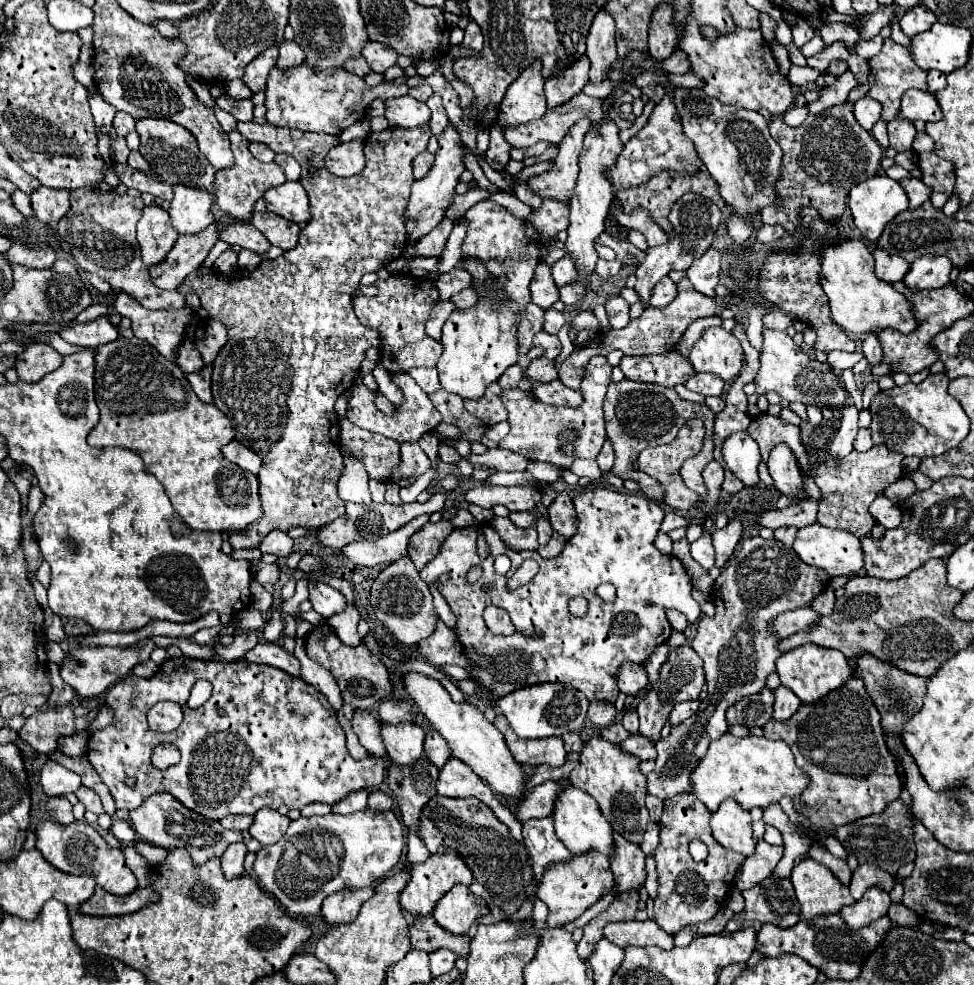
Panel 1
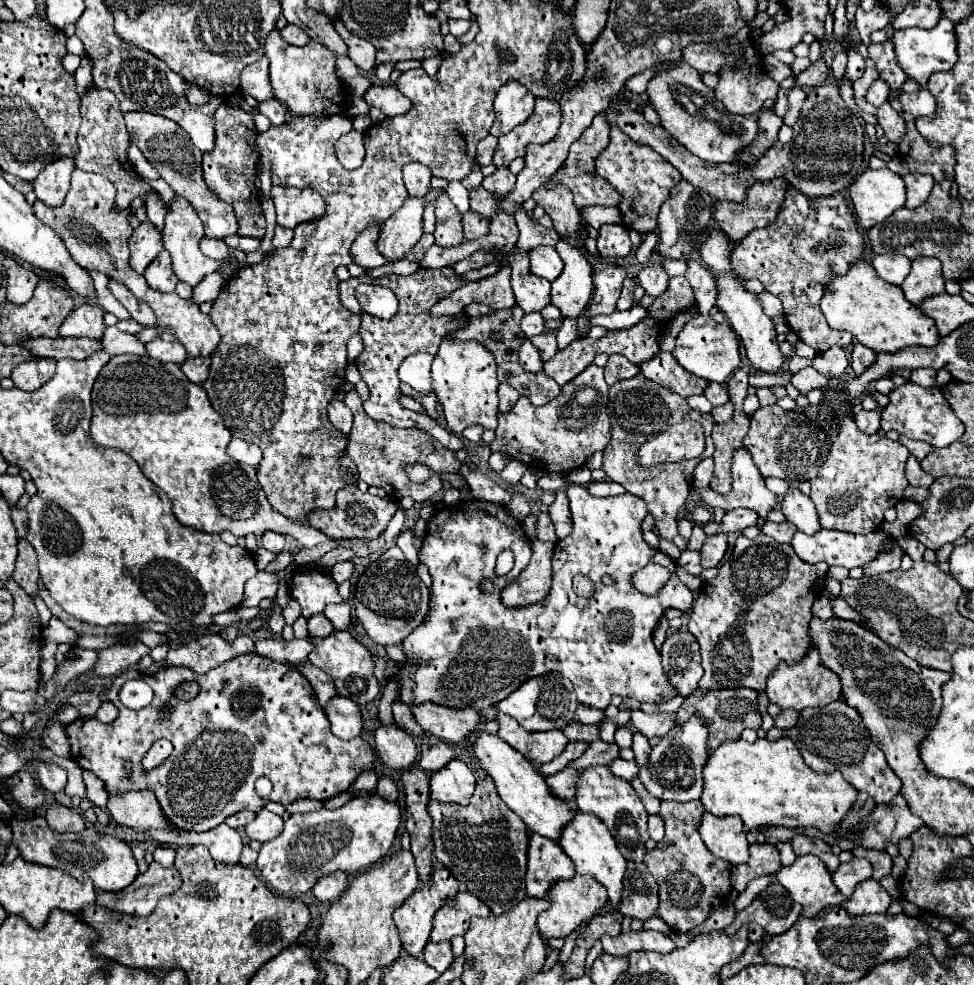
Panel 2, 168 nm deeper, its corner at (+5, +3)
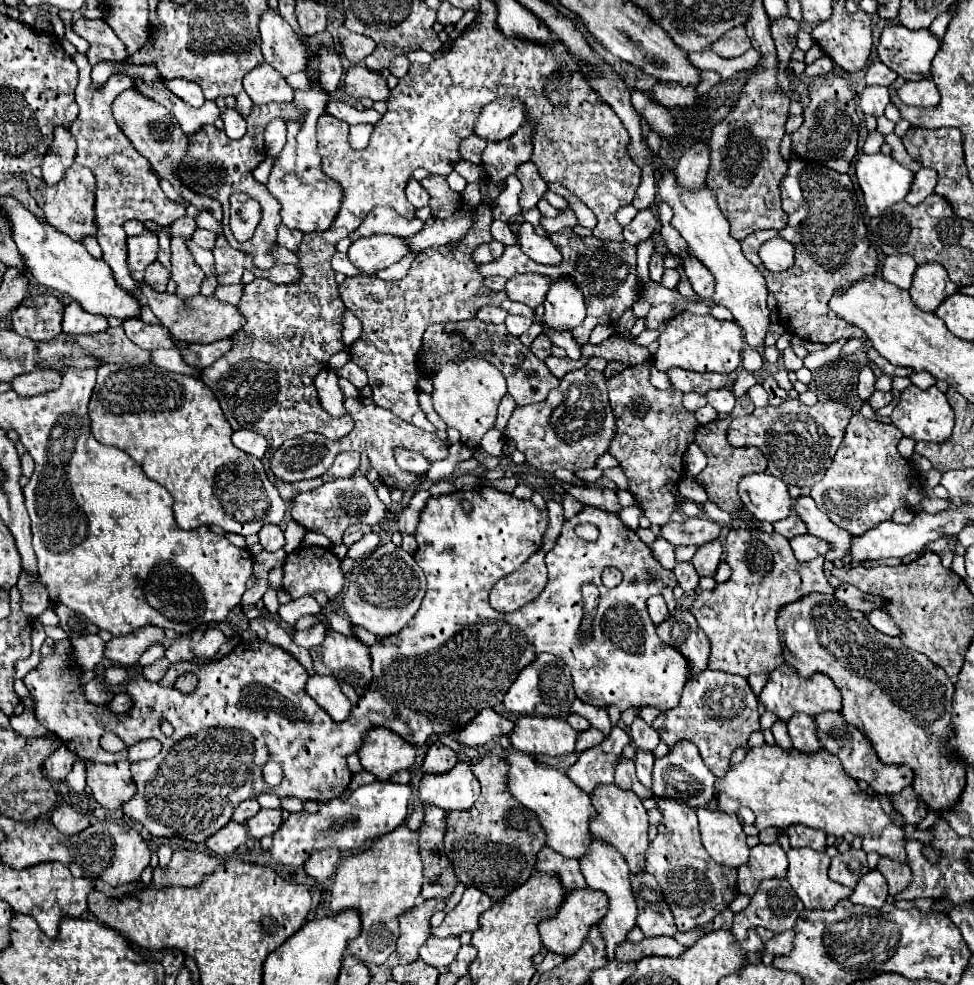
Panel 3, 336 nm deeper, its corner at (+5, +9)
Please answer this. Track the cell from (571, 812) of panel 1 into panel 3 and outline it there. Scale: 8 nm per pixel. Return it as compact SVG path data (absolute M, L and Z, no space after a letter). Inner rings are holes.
M593 839L589 853L581 859L581 871L587 879L589 889L603 891L609 897L609 913L599 923L599 931L603 933L607 959L615 959L615 947L621 945L627 939L627 933L637 925L637 915L639 915L635 897L633 897L633 891L631 891L631 883L629 883L627 863L623 861L623 857L611 845Z

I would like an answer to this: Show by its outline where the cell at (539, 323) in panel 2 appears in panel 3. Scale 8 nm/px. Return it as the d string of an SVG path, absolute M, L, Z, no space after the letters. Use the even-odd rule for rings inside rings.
M509 315L509 317L505 319L505 327L507 327L507 331L509 331L511 335L519 337L519 335L523 335L523 333L531 327L531 321L529 321L529 319L525 319L525 317Z

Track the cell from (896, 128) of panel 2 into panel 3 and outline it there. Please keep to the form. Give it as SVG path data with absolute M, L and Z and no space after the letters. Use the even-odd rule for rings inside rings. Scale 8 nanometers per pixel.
M867 85L859 95L859 107L867 115L883 115L885 107L889 103L889 89L881 85Z

